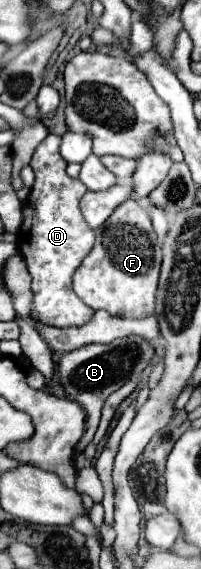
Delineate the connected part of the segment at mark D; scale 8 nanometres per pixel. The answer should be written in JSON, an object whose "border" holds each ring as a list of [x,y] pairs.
{"border":[[[48,134],[32,156],[30,166],[36,174],[36,182],[24,204],[24,222],[16,234],[16,244],[32,276],[34,308],[40,322],[46,326],[80,326],[90,320],[94,312],[74,294],[72,274],[92,250],[94,232],[84,222],[78,208],[86,186],[66,174],[66,162],[60,156],[60,140],[60,136]]]}

